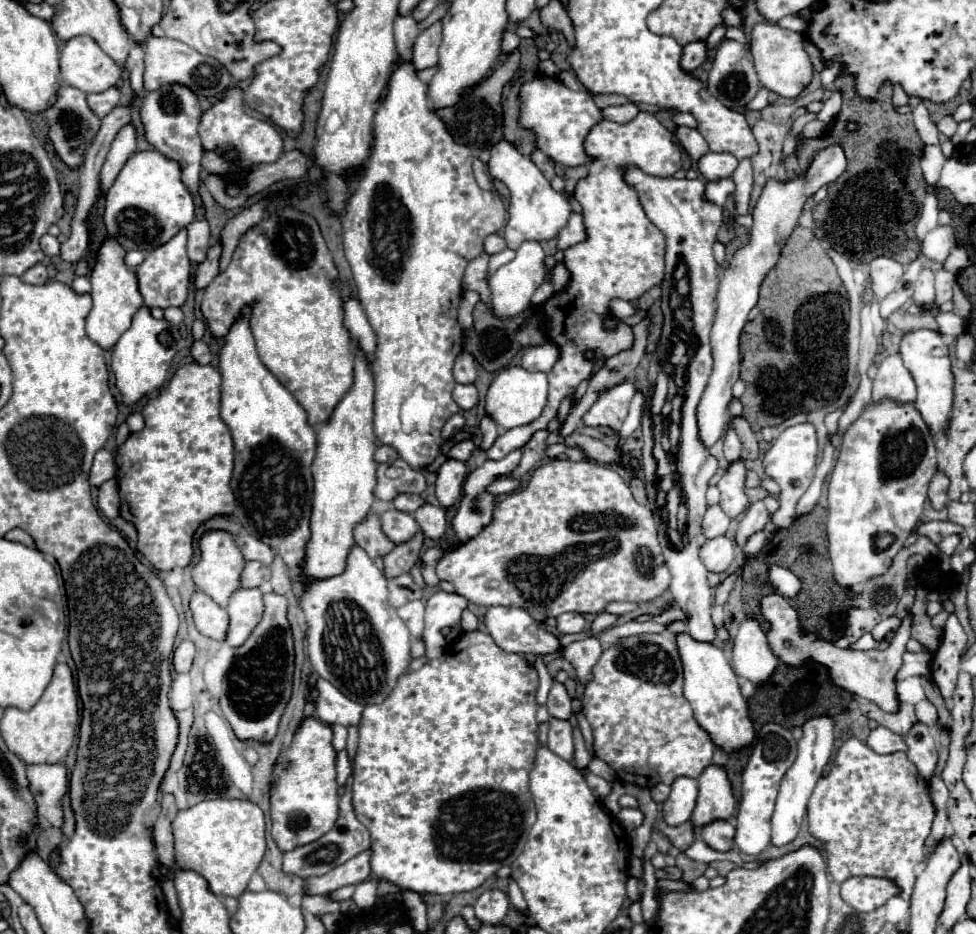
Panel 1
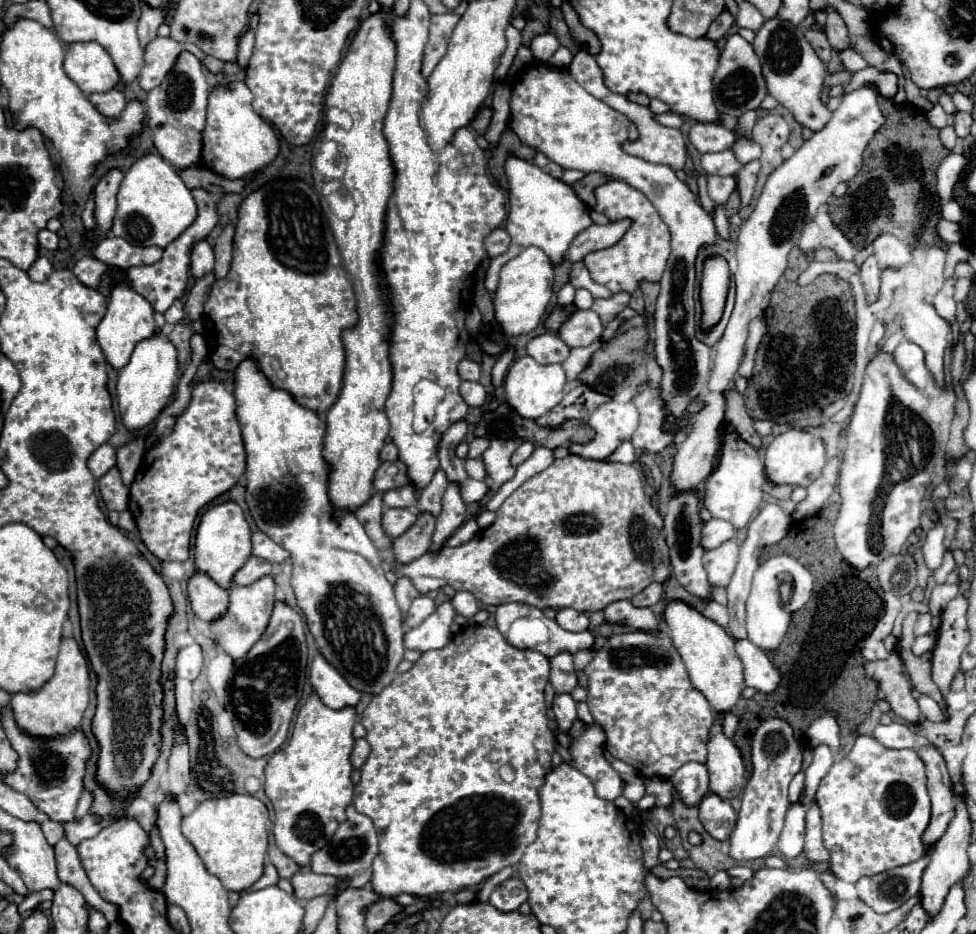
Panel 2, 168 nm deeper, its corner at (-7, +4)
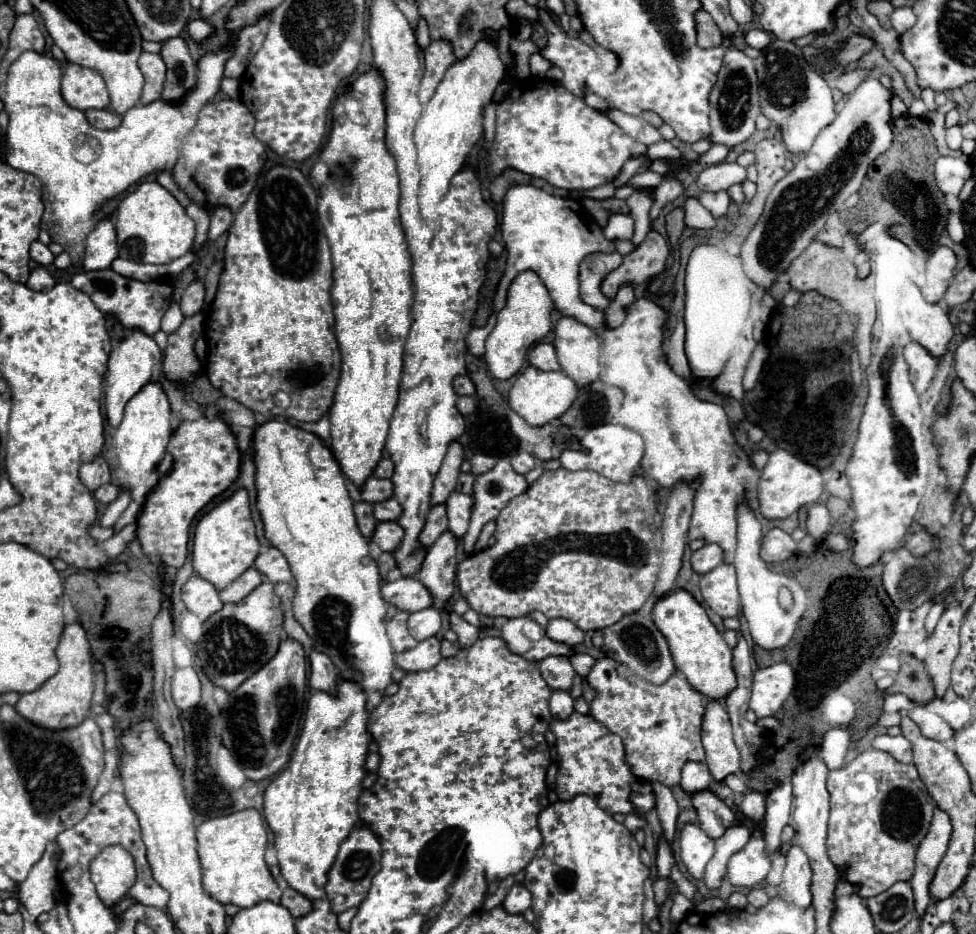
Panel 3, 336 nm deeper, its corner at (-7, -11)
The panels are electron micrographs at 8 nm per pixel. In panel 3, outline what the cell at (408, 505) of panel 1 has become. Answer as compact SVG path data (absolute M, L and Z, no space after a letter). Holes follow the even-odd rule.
M395 498L383 500L383 502L373 506L373 514L375 514L377 520L397 520L401 512L403 510L401 510L401 506L399 506L399 502Z

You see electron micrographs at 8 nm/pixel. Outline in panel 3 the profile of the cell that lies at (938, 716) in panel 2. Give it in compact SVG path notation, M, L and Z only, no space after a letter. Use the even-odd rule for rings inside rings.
M925 706L911 708L907 712L907 716L919 726L919 730L923 732L923 736L927 736L927 738L943 742L943 740L951 740L953 734L955 734L953 728L949 728L949 724L941 716L929 712Z

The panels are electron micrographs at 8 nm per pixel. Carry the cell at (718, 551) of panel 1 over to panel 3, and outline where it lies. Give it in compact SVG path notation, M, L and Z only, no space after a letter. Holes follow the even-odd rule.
M721 564L699 580L703 602L721 618L737 618L739 592L733 564Z

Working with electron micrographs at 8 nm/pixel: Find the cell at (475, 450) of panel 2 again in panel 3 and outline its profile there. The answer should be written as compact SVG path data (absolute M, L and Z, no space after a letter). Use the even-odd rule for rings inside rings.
M475 454L471 460L471 472L477 476L477 474L483 474L483 472L489 472L497 460L493 456L487 456L487 454Z

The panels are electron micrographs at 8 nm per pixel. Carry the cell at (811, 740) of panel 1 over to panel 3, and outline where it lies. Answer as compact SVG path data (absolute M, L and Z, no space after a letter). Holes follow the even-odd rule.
M793 846L787 854L787 868L783 872L781 890L783 898L797 904L799 908L811 906L811 866L807 854L799 846Z

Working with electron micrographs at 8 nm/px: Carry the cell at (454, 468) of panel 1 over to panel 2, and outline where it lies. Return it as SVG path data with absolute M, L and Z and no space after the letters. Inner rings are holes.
M451 481L443 495L443 511L437 517L431 551L437 551L445 545L447 537L451 537L457 531L457 527L461 527L465 523L465 519L467 519L465 515L467 515L467 505L461 499L461 485Z

